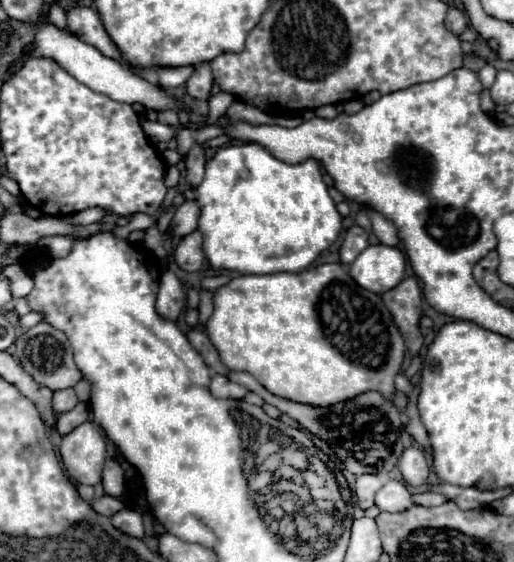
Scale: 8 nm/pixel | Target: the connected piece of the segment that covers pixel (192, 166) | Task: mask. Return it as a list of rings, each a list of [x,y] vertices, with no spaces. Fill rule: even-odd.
[[[200,144],[192,146],[192,150],[188,152],[188,158],[186,158],[186,182],[196,188],[202,178],[204,178],[204,148]]]

